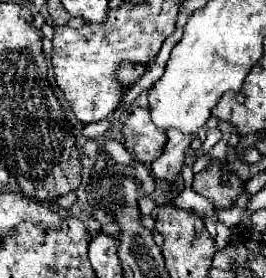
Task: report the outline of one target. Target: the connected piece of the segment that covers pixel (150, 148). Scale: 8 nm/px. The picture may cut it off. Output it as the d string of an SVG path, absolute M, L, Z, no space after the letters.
M136 108L124 126L124 138L126 138L126 148L134 154L138 162L150 164L156 160L166 144L166 132L158 130L156 124L150 120L150 110L148 108Z

